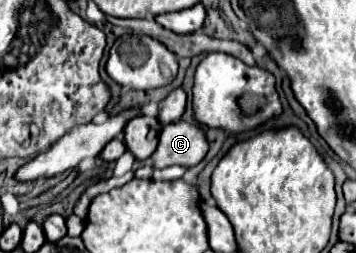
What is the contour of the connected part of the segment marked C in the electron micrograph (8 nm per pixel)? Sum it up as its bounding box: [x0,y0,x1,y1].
[152,121,208,169]

